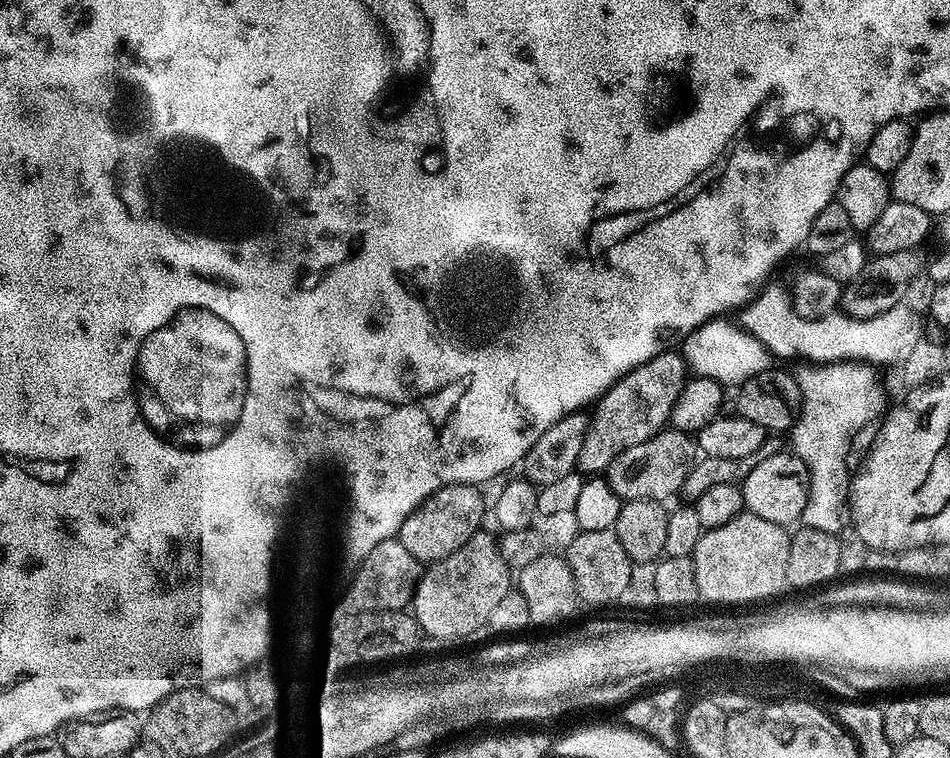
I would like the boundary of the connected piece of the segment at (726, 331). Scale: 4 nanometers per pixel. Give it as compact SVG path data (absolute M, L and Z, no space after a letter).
M717 318L709 320L701 328L693 330L689 336L682 341L683 363L689 373L697 377L714 380L721 386L739 386L751 376L758 376L769 371L769 353L764 343L756 340L750 333L744 331L743 327L727 324L727 319Z

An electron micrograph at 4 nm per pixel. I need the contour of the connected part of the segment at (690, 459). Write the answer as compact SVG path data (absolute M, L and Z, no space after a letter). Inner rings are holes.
M661 430L655 436L622 450L606 469L606 479L610 490L626 500L658 500L668 502L672 494L683 487L688 469L694 463L694 440L687 432Z

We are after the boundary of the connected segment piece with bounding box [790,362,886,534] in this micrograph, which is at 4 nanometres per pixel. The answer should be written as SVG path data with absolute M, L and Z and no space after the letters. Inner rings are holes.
M820 362L804 367L808 368L796 376L800 383L800 417L797 420L795 417L790 428L790 452L806 473L806 500L811 505L803 513L802 524L805 528L817 528L820 532L832 534L840 524L842 496L836 493L836 487L840 484L848 439L885 411L886 392L878 376L876 380L872 373L875 372L873 365L867 362ZM812 504L816 508L812 508Z

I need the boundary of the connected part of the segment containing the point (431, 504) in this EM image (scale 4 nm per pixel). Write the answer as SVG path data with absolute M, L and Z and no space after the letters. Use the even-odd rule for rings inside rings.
M451 484L439 488L430 498L426 498L402 522L398 538L414 558L421 562L445 560L454 550L458 550L471 536L481 531L484 523L484 499L479 487L474 484Z

